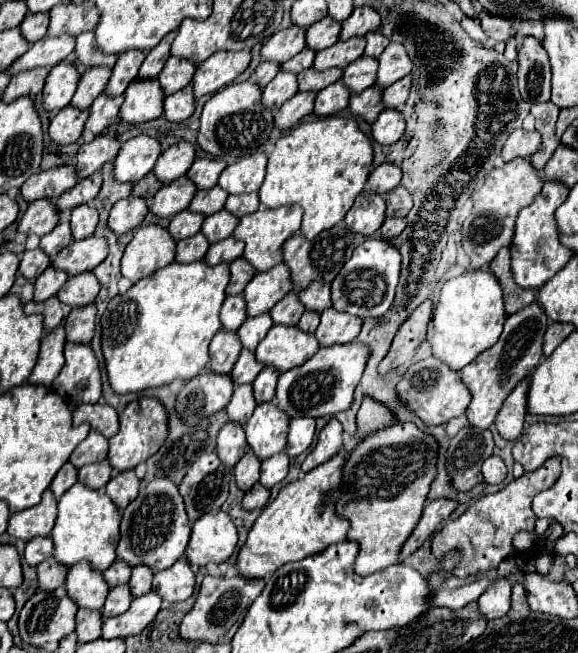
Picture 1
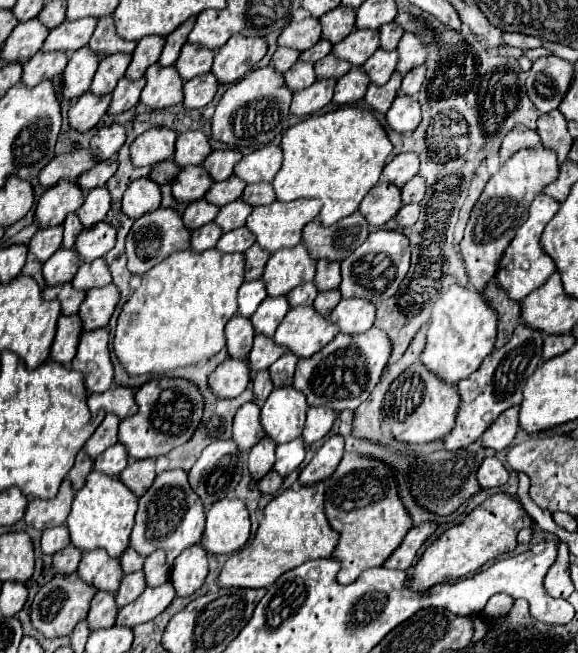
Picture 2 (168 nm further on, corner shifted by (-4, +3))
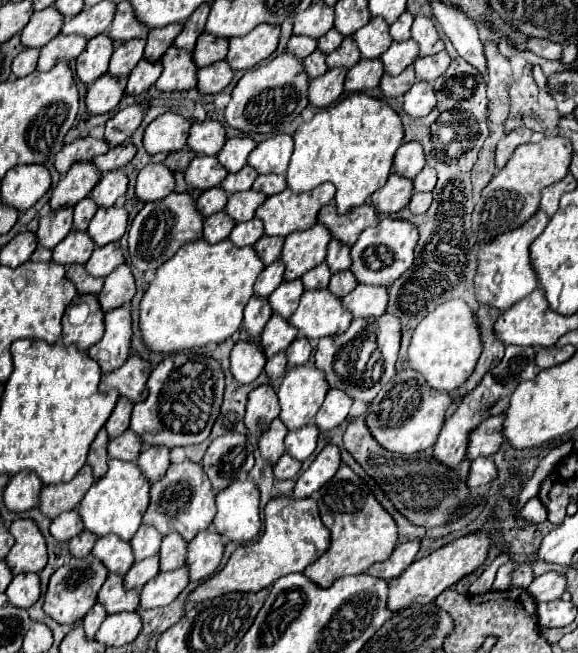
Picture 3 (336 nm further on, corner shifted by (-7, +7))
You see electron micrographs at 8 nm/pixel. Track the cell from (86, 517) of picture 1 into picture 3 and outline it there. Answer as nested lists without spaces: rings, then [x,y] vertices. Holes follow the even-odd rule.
[[[109,460],[109,470],[103,478],[95,480],[93,486],[83,496],[77,514],[81,516],[85,530],[95,534],[97,538],[115,534],[121,540],[129,542],[141,526],[141,518],[149,506],[149,482],[143,478],[135,462]]]

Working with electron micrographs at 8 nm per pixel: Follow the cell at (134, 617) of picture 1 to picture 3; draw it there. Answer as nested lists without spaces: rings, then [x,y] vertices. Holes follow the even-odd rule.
[[[181,566],[171,572],[159,572],[153,580],[149,580],[141,590],[139,608],[159,608],[171,604],[189,584],[187,566]]]

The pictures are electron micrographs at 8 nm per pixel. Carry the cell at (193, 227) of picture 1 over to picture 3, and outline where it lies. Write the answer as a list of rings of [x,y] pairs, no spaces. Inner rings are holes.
[[[219,186],[201,192],[201,196],[197,198],[197,210],[205,218],[215,212],[221,212],[225,208],[225,204],[227,204],[227,194]]]

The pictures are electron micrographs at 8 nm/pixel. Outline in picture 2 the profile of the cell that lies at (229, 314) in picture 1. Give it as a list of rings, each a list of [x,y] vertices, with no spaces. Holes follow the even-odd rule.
[[[262,280],[244,282],[240,286],[240,292],[238,292],[238,314],[250,318],[266,296],[268,294],[266,294],[266,286]]]

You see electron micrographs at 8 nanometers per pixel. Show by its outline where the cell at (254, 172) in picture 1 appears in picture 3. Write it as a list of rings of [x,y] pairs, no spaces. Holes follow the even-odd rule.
[[[277,134],[261,142],[251,154],[247,164],[259,174],[285,174],[293,152],[293,138],[289,134]]]

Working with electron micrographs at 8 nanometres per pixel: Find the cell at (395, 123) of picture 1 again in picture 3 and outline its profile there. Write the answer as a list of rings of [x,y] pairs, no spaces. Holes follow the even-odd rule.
[[[415,82],[409,92],[403,96],[403,110],[413,116],[421,118],[427,116],[435,108],[435,92],[431,82]]]

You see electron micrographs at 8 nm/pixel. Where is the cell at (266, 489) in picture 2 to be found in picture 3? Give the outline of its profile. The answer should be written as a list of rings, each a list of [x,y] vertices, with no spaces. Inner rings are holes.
[[[283,454],[279,462],[273,466],[273,474],[277,480],[289,480],[299,472],[299,468],[301,468],[301,462],[293,460],[289,454]]]

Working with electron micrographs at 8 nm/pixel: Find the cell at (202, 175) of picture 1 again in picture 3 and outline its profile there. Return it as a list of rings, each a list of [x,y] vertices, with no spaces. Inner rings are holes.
[[[247,136],[229,138],[225,142],[225,146],[221,148],[221,152],[217,154],[217,160],[219,160],[219,164],[227,172],[239,172],[247,164],[247,156],[249,156],[249,152],[255,146],[257,146],[257,142],[251,140],[251,138],[247,138]]]

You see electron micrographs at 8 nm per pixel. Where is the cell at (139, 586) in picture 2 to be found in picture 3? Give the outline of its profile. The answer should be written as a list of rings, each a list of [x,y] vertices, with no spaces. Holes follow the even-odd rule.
[[[151,556],[147,560],[133,564],[133,568],[123,578],[123,586],[125,586],[125,590],[137,590],[139,592],[157,574],[159,574],[159,556]]]

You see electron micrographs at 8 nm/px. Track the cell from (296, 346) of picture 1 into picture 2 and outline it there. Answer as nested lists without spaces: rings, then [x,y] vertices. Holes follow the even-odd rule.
[[[298,306],[284,316],[274,334],[274,340],[296,356],[310,358],[322,350],[338,332],[338,326],[320,316],[314,306]]]

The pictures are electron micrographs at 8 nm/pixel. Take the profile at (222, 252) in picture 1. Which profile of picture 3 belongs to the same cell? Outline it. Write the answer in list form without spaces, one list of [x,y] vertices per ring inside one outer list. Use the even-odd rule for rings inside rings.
[[[253,218],[249,222],[235,224],[235,228],[229,234],[229,240],[235,246],[253,246],[255,240],[263,236],[263,222],[259,218]]]

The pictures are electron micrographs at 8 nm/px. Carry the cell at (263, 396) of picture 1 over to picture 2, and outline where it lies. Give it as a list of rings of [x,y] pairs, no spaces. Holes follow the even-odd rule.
[[[286,352],[284,356],[280,356],[272,368],[270,368],[270,374],[272,374],[272,382],[276,388],[282,388],[282,386],[290,386],[292,380],[294,380],[294,370],[296,370],[296,362],[298,362],[298,356],[292,354],[292,352]]]

